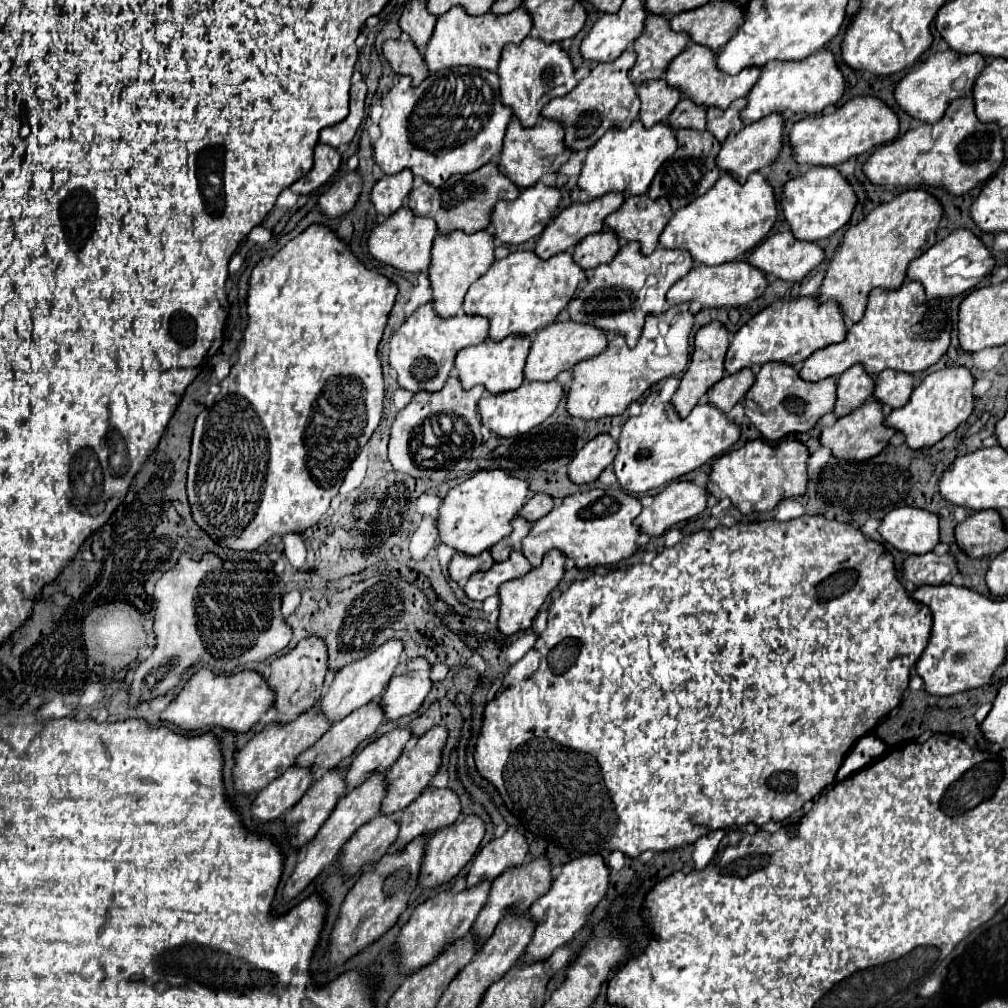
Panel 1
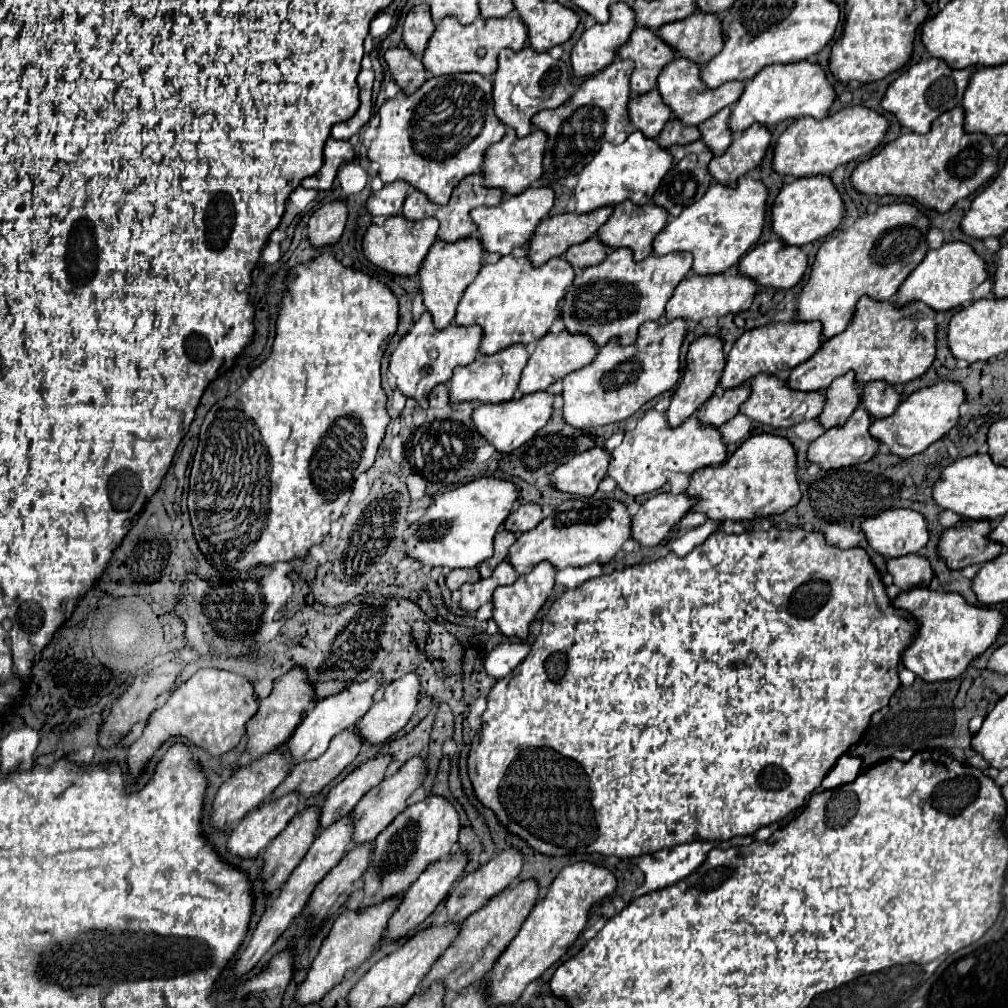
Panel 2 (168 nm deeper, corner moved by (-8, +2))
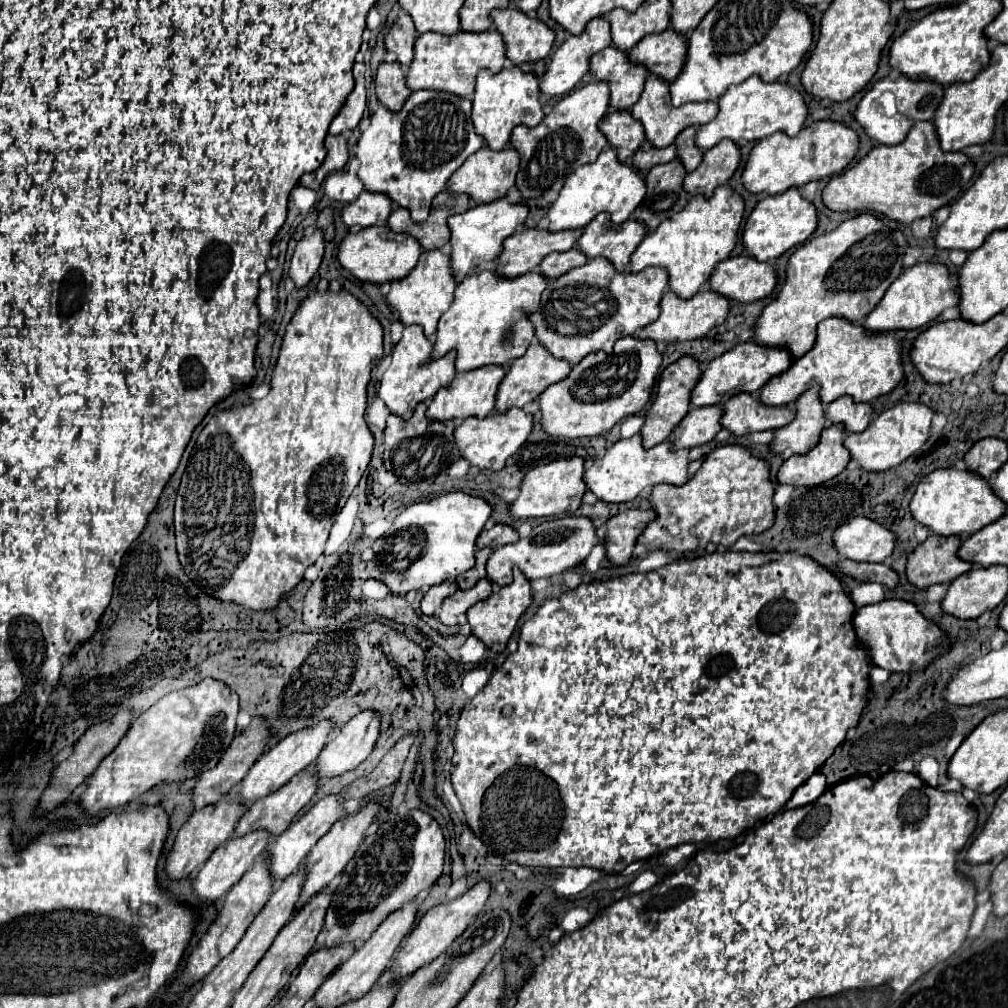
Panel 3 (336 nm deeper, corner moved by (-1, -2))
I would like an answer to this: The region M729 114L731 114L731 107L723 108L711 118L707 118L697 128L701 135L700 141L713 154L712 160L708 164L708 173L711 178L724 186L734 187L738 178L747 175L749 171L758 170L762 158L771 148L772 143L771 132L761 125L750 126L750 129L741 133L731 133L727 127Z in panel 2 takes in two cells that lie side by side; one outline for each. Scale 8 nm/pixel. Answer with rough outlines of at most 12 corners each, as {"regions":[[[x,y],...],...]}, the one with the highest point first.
{"regions":[[[731,107],[697,127],[713,157],[722,156],[736,135],[727,127]],[[753,125],[712,157],[713,181],[734,187],[758,170],[771,132]]]}

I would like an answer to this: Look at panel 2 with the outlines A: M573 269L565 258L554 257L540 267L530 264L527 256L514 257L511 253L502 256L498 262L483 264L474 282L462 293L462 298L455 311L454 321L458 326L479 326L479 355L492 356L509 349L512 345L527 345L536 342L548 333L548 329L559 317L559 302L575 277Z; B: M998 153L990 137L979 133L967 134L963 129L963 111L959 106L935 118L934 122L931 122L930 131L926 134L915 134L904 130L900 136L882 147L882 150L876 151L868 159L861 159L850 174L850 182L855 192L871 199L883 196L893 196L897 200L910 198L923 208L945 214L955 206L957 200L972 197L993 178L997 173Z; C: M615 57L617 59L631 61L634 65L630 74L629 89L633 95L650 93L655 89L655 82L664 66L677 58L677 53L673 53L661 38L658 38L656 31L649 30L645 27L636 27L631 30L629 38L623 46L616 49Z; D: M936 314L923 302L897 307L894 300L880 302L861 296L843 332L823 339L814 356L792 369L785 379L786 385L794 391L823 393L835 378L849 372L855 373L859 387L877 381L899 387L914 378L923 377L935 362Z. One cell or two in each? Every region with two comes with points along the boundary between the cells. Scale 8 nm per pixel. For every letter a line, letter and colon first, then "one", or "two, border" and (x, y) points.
A: one
B: one
C: one
D: one

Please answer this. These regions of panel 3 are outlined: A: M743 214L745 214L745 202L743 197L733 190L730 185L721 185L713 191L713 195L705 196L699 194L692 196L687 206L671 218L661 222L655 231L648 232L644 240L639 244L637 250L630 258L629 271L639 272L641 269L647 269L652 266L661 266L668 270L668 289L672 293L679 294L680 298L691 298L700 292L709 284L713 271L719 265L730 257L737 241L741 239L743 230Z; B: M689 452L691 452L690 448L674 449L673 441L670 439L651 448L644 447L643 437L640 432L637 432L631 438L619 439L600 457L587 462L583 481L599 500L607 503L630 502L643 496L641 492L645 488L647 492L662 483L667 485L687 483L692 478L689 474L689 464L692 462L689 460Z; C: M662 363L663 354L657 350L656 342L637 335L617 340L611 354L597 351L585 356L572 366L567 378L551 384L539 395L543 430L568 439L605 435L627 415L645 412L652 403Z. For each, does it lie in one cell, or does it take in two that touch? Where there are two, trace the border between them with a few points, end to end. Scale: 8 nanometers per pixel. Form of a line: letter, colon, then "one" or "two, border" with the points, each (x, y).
A: one
B: one
C: one

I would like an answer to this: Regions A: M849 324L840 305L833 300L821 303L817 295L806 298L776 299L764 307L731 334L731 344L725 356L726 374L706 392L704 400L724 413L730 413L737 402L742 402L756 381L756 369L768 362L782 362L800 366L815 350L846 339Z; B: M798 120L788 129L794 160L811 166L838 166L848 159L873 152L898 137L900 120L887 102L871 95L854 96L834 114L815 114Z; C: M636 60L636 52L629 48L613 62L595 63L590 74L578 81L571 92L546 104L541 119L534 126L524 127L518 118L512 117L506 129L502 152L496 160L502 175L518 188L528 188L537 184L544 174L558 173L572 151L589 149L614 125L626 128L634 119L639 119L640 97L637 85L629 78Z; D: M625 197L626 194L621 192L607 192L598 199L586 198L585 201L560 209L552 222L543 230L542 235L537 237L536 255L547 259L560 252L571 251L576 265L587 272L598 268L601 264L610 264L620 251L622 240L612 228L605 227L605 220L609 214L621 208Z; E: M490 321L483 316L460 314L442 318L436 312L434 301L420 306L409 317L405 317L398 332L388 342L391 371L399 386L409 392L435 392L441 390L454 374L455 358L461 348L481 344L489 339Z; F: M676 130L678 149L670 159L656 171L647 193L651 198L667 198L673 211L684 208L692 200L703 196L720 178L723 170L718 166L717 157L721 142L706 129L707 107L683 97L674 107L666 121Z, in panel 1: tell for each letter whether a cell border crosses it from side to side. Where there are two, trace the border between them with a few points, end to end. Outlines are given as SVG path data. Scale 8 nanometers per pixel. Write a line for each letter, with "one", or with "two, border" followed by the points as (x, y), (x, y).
A: two, border (756, 368), (746, 366), (734, 373), (726, 374)
B: one
C: two, border (542, 117), (557, 119), (563, 125), (565, 130), (564, 143), (571, 151)
D: two, border (605, 228), (599, 232), (586, 235), (572, 251)
E: one
F: two, border (705, 129), (698, 130), (691, 127), (679, 127), (676, 130)

